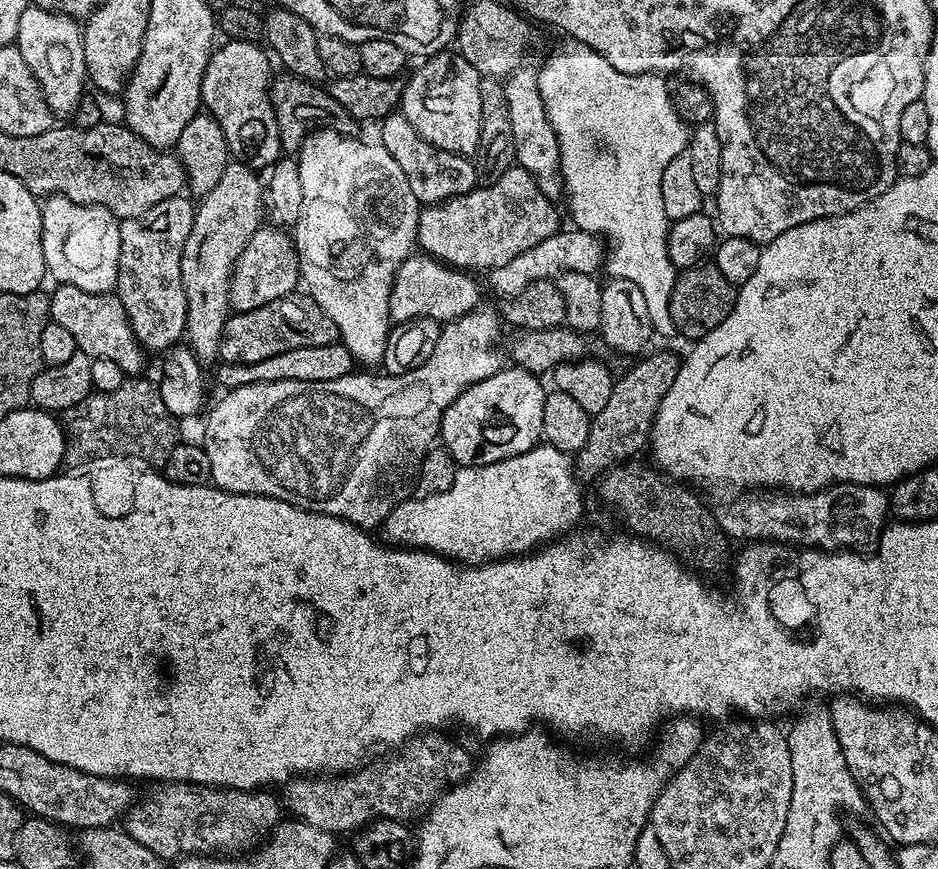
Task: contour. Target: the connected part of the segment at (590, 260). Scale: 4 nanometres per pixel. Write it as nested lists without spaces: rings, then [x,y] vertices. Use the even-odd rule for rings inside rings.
[[[561,230],[550,238],[538,242],[538,246],[530,246],[526,254],[518,254],[518,258],[510,258],[506,266],[498,266],[491,269],[492,288],[501,292],[501,297],[511,298],[517,292],[523,290],[526,285],[535,280],[546,280],[561,276],[564,272],[590,272],[595,273],[596,267],[602,264],[602,240],[601,237],[579,230]]]

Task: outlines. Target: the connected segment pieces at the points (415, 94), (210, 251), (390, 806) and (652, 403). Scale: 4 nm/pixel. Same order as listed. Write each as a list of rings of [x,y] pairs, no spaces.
[[[455,50],[436,52],[433,56],[429,56],[423,62],[417,64],[420,65],[417,66],[416,73],[404,80],[404,93],[400,96],[399,115],[404,116],[406,122],[410,122],[410,126],[414,126],[414,130],[418,130],[418,134],[422,138],[426,138],[426,142],[430,142],[435,148],[441,148],[459,156],[475,157],[478,138],[480,137],[480,127],[482,126],[482,98],[480,97],[480,82],[482,78],[478,74],[478,70],[474,70],[474,66],[470,66],[470,62],[466,62],[466,58],[462,58],[459,52]]]
[[[230,162],[226,170],[222,170],[222,178],[218,178],[218,186],[205,192],[195,205],[196,213],[190,230],[190,238],[186,238],[186,246],[182,246],[182,286],[186,290],[186,333],[187,347],[191,348],[201,365],[215,365],[220,360],[220,339],[224,323],[228,321],[230,309],[228,306],[228,291],[232,267],[236,260],[246,250],[246,242],[262,227],[262,214],[266,212],[266,188],[255,171],[246,164]]]
[[[428,734],[413,739],[395,754],[389,755],[392,757],[381,768],[364,766],[351,775],[332,774],[327,778],[290,780],[282,788],[283,803],[287,811],[288,808],[292,811],[289,813],[293,817],[314,826],[320,832],[333,834],[355,833],[373,820],[415,821],[432,807],[442,793],[472,775],[474,756],[462,745],[440,735],[444,734]]]
[[[656,352],[638,361],[621,380],[619,377],[613,383],[610,402],[592,417],[590,438],[586,438],[586,446],[574,456],[574,471],[581,481],[595,481],[612,465],[639,457],[643,448],[645,451],[656,411],[666,390],[670,390],[670,382],[674,382],[678,374],[680,362],[681,357],[672,352]]]

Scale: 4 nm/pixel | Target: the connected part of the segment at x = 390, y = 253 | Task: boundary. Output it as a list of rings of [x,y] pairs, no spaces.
[[[327,130],[308,133],[304,145],[301,146],[298,153],[298,174],[302,181],[302,214],[294,226],[294,243],[296,245],[296,258],[300,261],[303,287],[308,287],[305,288],[307,295],[311,296],[312,301],[324,311],[326,318],[330,318],[330,322],[334,322],[339,343],[344,344],[346,350],[350,350],[353,361],[357,365],[376,364],[376,366],[380,366],[384,363],[384,351],[390,331],[390,317],[388,315],[390,290],[396,272],[400,269],[400,264],[413,255],[414,249],[417,247],[416,230],[422,206],[418,202],[418,198],[414,198],[414,190],[410,190],[410,182],[406,182],[406,174],[402,174],[398,162],[394,162],[394,158],[390,158],[390,154],[384,149],[384,145],[379,142],[367,144],[366,141],[360,139]]]

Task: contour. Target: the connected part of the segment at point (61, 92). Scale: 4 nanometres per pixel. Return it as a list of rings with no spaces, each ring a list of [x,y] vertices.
[[[30,6],[22,18],[18,18],[14,43],[22,58],[26,58],[26,66],[30,66],[40,87],[40,95],[50,111],[57,117],[71,117],[82,104],[80,95],[84,92],[84,84],[86,88],[88,74],[81,25],[60,12]]]

